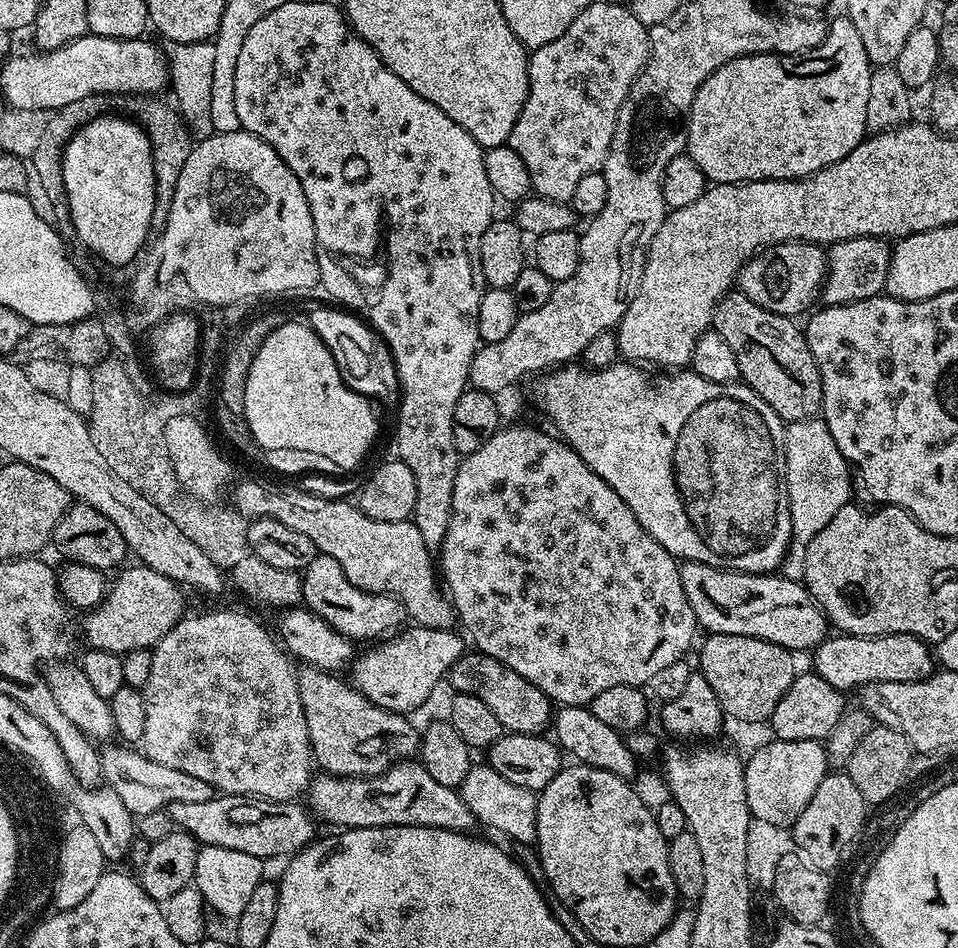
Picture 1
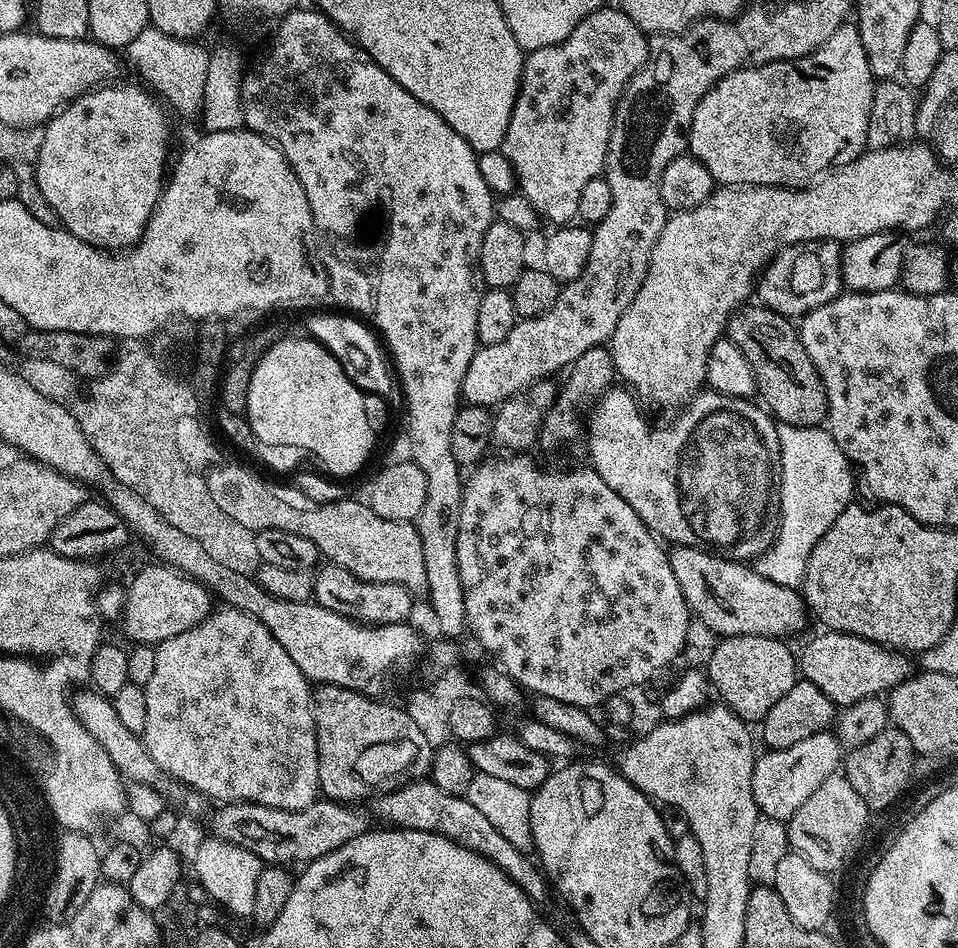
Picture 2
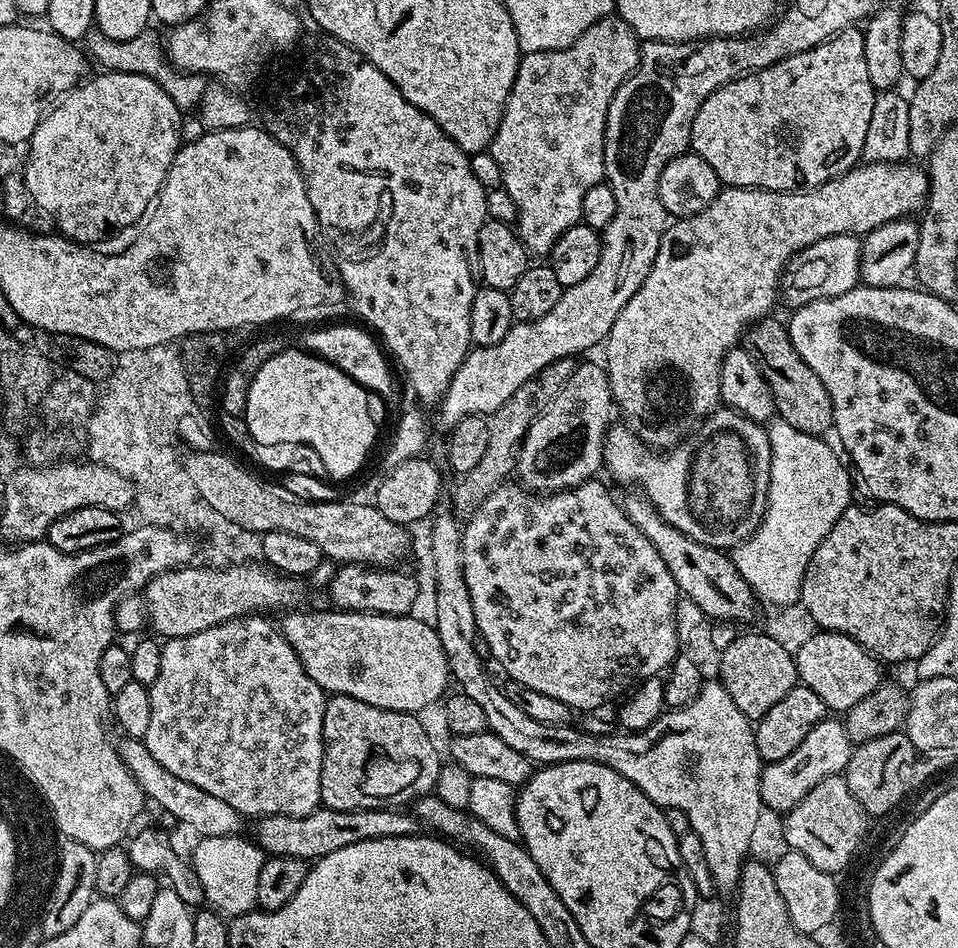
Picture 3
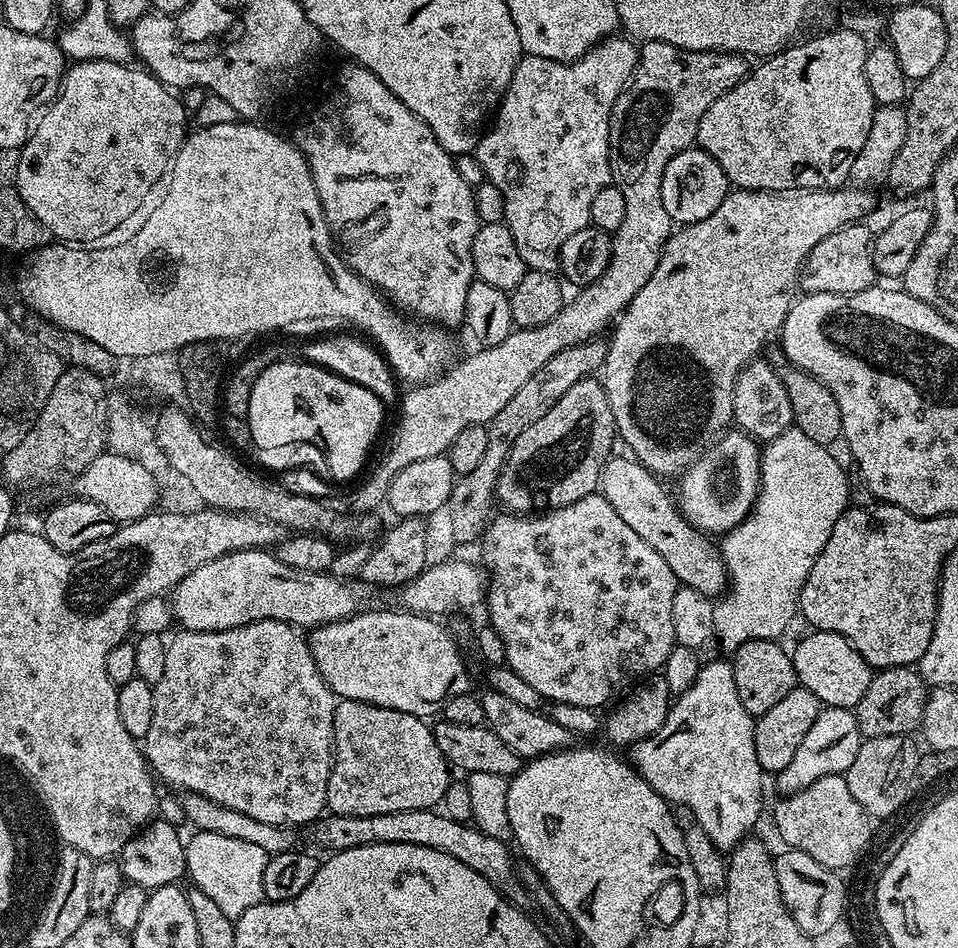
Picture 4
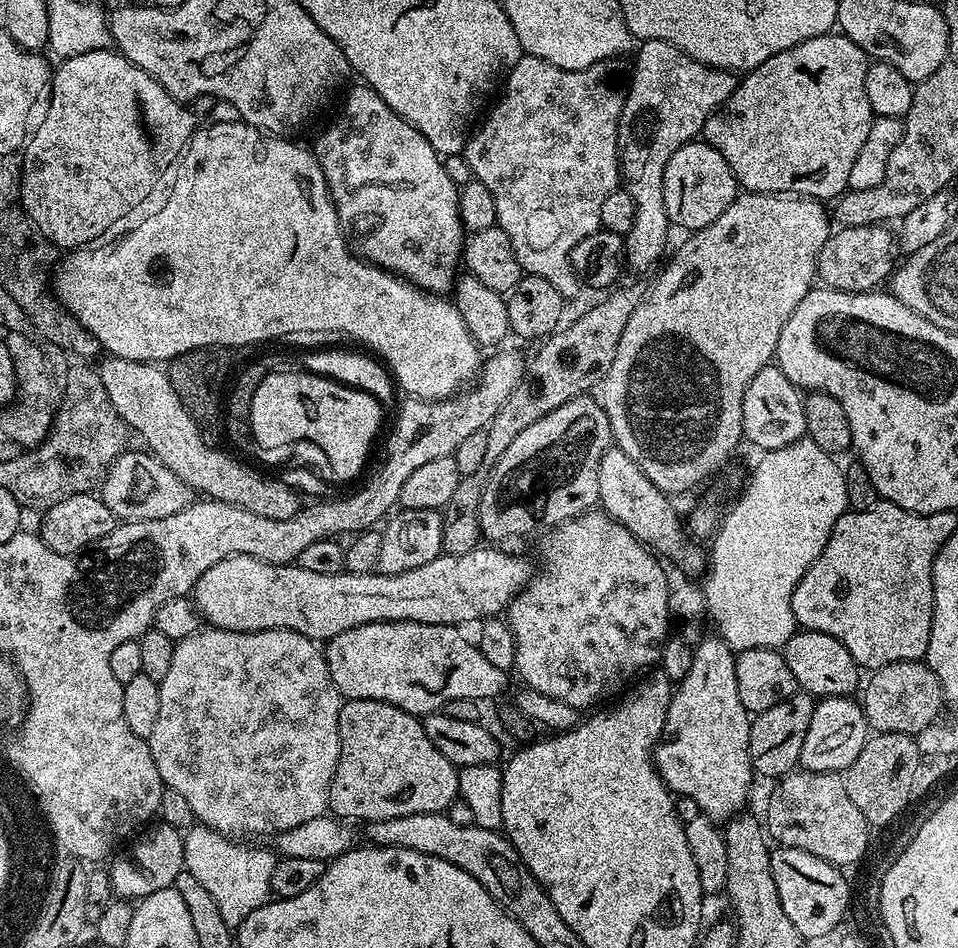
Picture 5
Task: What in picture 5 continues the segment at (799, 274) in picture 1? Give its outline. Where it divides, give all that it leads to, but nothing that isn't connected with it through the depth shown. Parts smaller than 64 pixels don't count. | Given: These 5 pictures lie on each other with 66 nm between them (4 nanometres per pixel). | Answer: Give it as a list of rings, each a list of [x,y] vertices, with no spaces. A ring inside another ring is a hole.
[[[863,224],[853,228],[841,227],[840,232],[833,231],[828,241],[822,246],[820,257],[816,260],[816,275],[829,288],[837,288],[839,292],[870,292],[881,287],[880,284],[889,279],[894,271],[892,251],[898,248],[897,241],[887,232],[884,224]]]

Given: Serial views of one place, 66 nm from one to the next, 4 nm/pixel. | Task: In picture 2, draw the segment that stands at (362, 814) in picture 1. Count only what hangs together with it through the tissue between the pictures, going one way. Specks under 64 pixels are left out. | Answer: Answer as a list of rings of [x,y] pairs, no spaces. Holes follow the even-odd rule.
[[[416,778],[411,782],[413,784],[401,783],[396,786],[401,786],[401,788],[393,787],[388,790],[393,790],[393,792],[385,791],[375,797],[375,800],[377,799],[376,816],[380,820],[384,820],[380,822],[397,828],[422,830],[430,834],[445,836],[458,846],[466,846],[470,850],[482,854],[487,860],[498,865],[530,897],[533,904],[544,906],[548,900],[548,892],[550,896],[550,885],[543,871],[538,867],[537,861],[529,853],[518,850],[518,846],[514,846],[514,842],[506,842],[506,838],[502,838],[502,834],[498,834],[498,830],[494,830],[492,823],[473,806],[467,796],[446,794],[442,790],[438,790],[438,786],[434,786],[431,779],[428,778]]]

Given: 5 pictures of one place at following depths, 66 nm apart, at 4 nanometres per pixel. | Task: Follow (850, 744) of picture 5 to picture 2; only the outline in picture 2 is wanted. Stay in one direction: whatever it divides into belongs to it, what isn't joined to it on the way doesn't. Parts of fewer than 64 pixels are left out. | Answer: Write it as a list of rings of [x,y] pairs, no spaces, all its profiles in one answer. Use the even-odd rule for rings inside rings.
[[[825,730],[810,738],[797,742],[795,746],[764,750],[756,757],[752,789],[754,802],[762,816],[787,821],[803,806],[806,798],[826,782],[826,778],[837,775],[842,764],[842,749],[831,731]]]

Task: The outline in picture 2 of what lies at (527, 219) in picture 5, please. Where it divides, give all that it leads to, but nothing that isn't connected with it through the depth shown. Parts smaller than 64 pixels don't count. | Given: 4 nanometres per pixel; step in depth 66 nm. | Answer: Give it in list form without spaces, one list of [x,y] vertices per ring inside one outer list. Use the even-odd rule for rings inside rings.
[[[601,6],[594,14],[582,18],[582,22],[578,22],[578,26],[574,26],[574,30],[570,30],[570,38],[566,38],[554,46],[542,46],[542,50],[534,50],[525,55],[524,69],[520,75],[520,89],[516,95],[514,110],[510,114],[510,126],[506,126],[502,151],[506,158],[509,159],[510,166],[513,167],[519,195],[525,196],[528,199],[530,206],[536,211],[537,217],[541,221],[549,220],[549,225],[564,226],[577,219],[578,198],[582,195],[582,189],[586,186],[586,182],[590,182],[595,176],[599,176],[605,171],[610,130],[614,122],[616,104],[620,101],[624,87],[631,82],[633,76],[636,75],[636,71],[646,62],[647,57],[648,36],[638,26],[634,26],[634,22],[630,17],[616,6],[613,6],[613,8]]]

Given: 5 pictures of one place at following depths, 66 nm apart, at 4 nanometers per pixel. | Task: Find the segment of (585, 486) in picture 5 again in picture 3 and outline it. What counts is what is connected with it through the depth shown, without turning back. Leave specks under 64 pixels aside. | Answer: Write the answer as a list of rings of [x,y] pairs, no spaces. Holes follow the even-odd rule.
[[[599,361],[577,363],[562,390],[548,402],[524,436],[516,458],[519,483],[537,494],[551,494],[593,479],[596,471],[604,468],[604,440],[615,410],[607,369]]]

